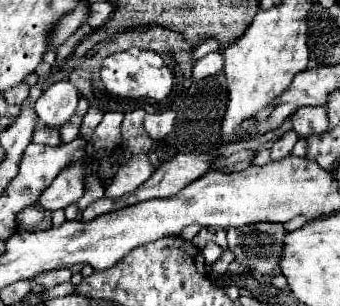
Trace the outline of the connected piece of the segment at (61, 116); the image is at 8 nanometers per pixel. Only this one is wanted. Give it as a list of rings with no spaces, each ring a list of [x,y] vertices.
[[[55,82],[39,96],[35,108],[41,108],[41,120],[49,128],[59,130],[75,116],[77,102],[79,94],[71,82]]]

